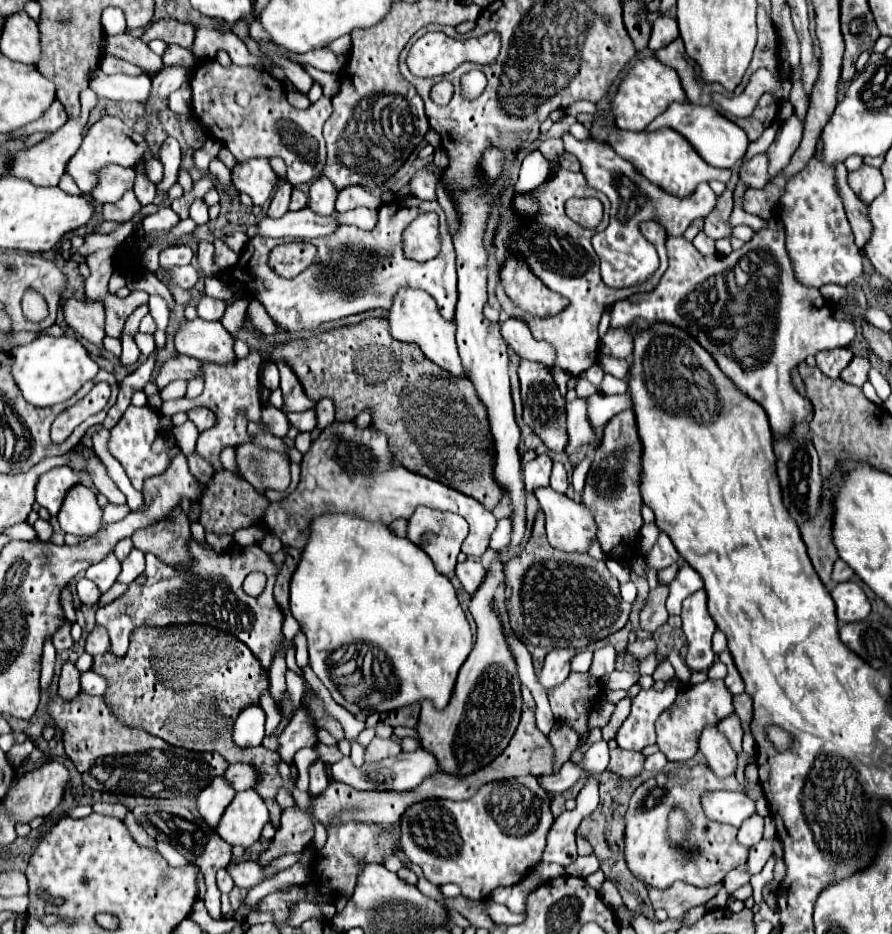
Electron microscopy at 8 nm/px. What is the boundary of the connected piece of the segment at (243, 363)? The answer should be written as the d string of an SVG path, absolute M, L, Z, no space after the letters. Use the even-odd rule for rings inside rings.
M249 346L249 356L243 360L235 360L233 364L213 364L213 362L203 362L203 378L205 378L205 390L197 398L177 398L177 400L167 400L161 406L163 414L175 414L185 408L197 408L205 406L217 414L217 424L208 430L201 432L197 452L215 462L215 470L221 470L219 462L219 452L225 446L241 446L243 442L249 442L247 434L247 422L259 422L261 418L261 398L259 398L259 376L261 376L261 366L263 360L255 348ZM255 384L255 386L253 386Z

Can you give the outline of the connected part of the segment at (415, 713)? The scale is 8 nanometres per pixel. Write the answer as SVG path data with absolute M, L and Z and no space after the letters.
M411 704L411 706L405 706L405 708L399 708L399 710L391 710L391 712L383 712L383 714L373 714L367 718L367 726L373 726L373 724L389 724L389 726L417 726L419 722L419 710L421 710L421 704Z

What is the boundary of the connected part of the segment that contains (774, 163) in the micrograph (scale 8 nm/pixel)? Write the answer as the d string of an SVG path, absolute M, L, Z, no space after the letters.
M793 114L791 118L787 118L781 124L773 144L767 150L767 154L769 154L769 180L775 178L787 166L791 154L797 150L797 146L801 142L801 136L803 136L803 120L799 120L797 114Z

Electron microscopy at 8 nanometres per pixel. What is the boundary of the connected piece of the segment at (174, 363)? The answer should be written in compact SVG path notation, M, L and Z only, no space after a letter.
M177 354L161 364L155 384L159 390L163 390L171 380L191 380L197 376L201 376L201 362L195 358Z

